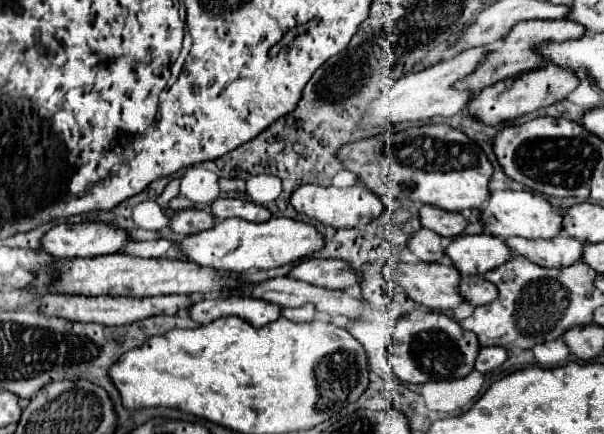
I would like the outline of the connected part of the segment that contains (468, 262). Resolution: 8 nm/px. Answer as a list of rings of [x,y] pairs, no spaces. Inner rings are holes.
[[[488,233],[478,235],[458,235],[444,253],[452,259],[460,275],[484,275],[496,265],[504,263],[512,251],[498,237],[488,237]]]

